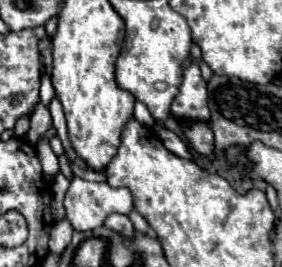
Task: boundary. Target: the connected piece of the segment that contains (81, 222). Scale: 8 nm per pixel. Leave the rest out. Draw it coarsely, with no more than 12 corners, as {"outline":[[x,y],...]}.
{"outline":[[74,176],[64,200],[78,232],[100,228],[112,212],[128,214],[128,188]]}

